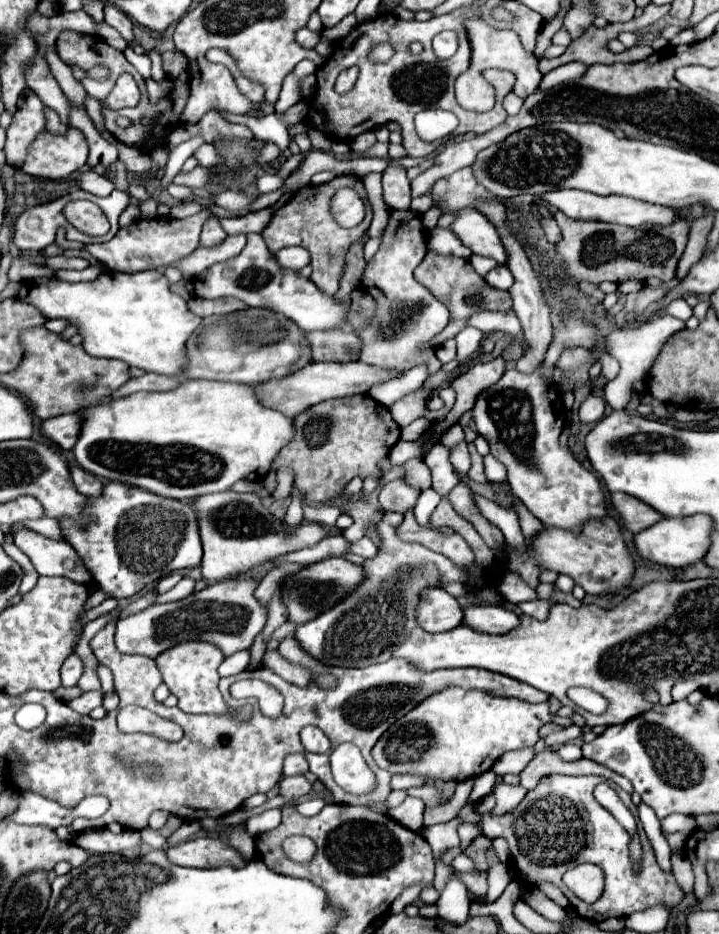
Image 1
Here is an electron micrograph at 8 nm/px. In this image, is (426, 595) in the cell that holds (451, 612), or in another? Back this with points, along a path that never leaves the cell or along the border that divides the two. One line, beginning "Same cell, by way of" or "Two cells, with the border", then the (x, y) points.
Same cell, by way of (441, 599)

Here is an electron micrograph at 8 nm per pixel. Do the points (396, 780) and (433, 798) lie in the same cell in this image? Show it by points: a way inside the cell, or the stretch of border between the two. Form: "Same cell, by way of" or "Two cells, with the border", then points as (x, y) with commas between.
Two cells, with the border (406, 791), (413, 787), (422, 787), (424, 784), (428, 782)

